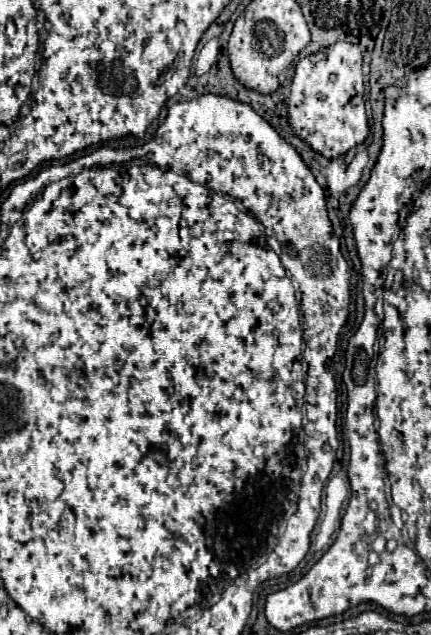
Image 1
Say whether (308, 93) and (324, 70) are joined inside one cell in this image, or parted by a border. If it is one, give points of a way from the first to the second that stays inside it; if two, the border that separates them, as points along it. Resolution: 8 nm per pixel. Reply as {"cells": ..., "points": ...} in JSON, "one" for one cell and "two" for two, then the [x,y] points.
{"cells":"one","points":[[322,84]]}

